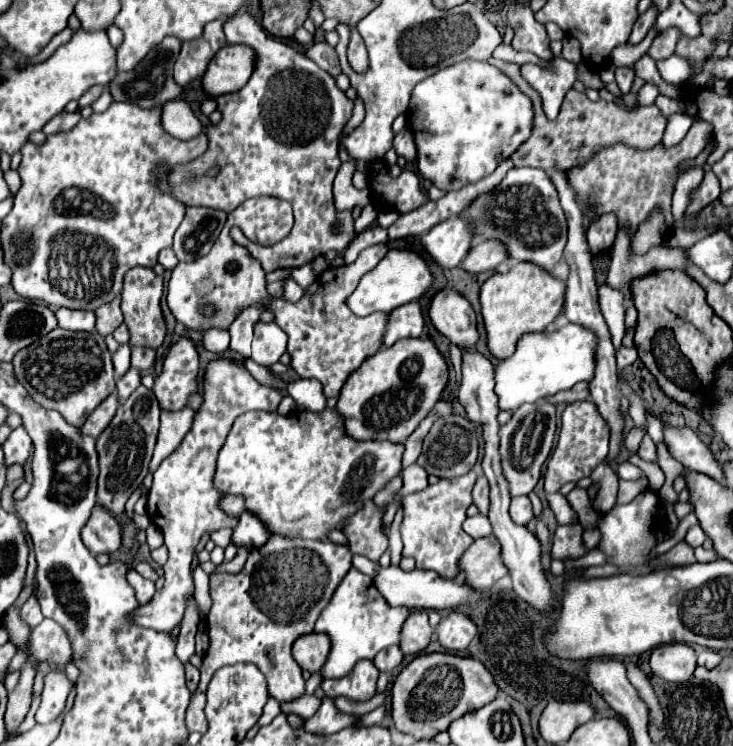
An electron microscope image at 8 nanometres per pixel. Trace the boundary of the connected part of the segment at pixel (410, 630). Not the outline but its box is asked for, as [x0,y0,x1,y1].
[401,612,433,654]

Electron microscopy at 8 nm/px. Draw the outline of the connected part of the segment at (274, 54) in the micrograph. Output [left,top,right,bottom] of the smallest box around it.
[171,12,355,272]

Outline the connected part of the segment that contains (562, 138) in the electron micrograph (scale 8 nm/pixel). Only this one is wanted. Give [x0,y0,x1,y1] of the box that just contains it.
[489,58,667,172]

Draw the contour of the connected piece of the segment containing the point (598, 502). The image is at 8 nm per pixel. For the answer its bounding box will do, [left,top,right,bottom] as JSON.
[591,464,619,512]

